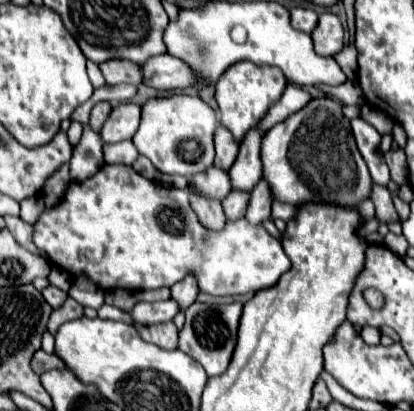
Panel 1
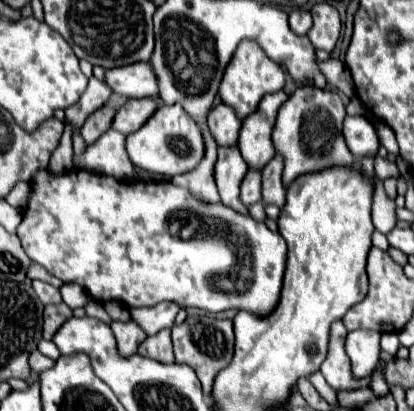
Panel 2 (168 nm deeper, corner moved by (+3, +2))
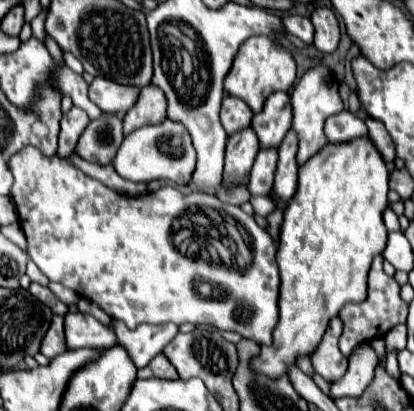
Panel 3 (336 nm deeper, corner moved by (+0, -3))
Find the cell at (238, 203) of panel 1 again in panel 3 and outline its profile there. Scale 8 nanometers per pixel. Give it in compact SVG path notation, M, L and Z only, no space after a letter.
M260 149L250 171L250 193L268 195L272 189L272 177L276 171L276 149Z

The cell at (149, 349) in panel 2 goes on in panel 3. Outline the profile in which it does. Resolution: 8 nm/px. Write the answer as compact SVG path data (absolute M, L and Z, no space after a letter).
M160 353L156 355L148 367L138 371L138 379L148 379L148 377L156 377L156 379L178 379L176 369L170 365L170 361Z

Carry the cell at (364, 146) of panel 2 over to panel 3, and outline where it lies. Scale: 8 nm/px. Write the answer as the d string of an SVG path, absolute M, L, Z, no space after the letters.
M342 111L338 115L328 117L324 133L330 143L344 143L368 135L368 129L360 117L352 115L350 111Z

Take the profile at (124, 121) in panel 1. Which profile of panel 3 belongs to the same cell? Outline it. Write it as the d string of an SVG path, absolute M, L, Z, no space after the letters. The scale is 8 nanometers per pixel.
M148 85L140 91L136 105L124 117L124 135L144 125L156 125L166 119L166 97L156 85Z

